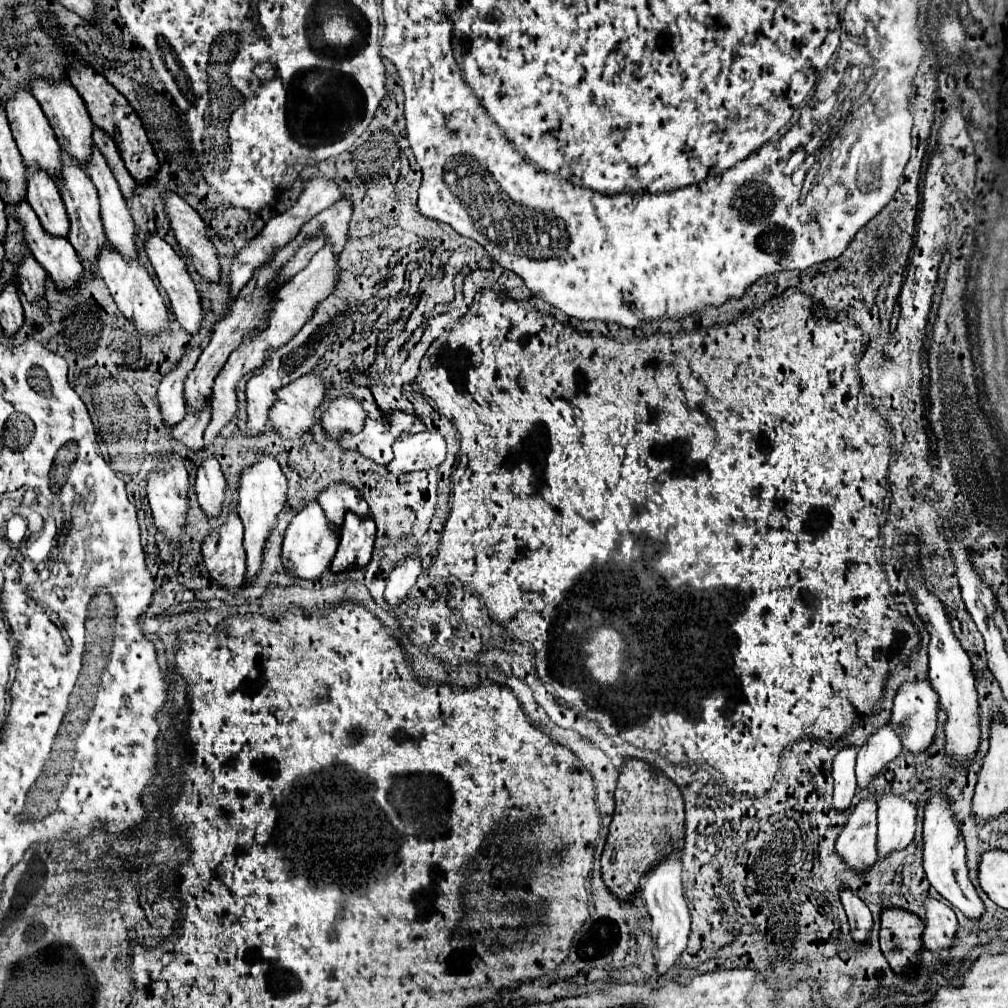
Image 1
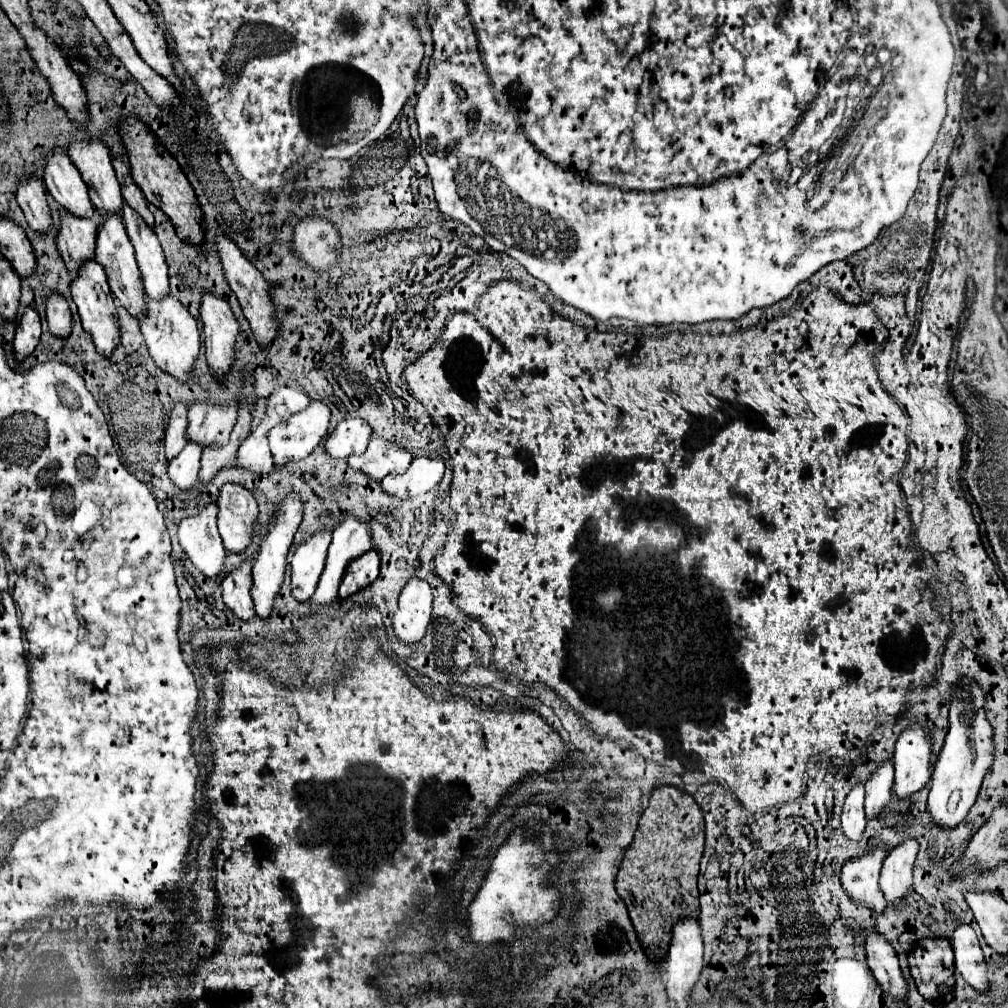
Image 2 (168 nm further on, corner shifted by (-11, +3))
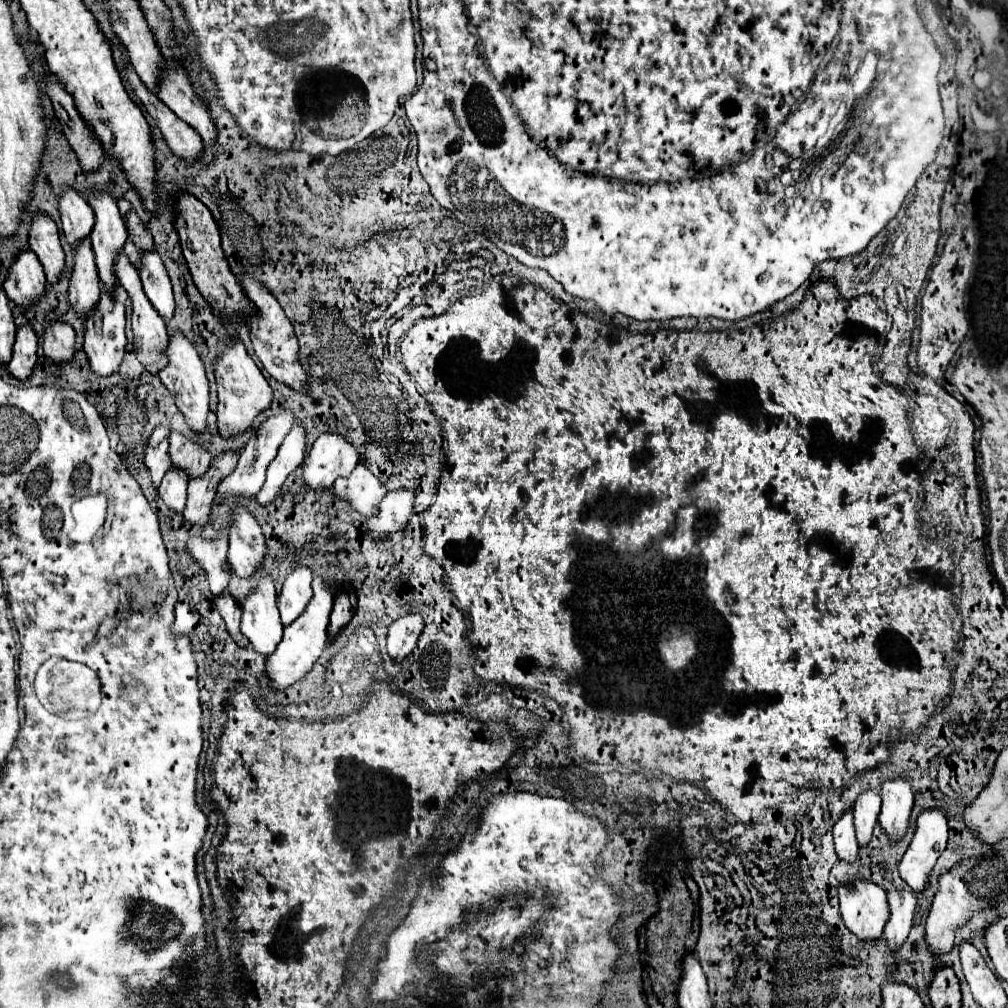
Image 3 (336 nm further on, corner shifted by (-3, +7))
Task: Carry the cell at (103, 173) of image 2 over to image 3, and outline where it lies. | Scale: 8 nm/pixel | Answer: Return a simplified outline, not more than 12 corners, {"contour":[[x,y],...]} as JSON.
{"contour":[[87,191],[99,281],[117,285],[115,259],[127,227],[111,195]]}

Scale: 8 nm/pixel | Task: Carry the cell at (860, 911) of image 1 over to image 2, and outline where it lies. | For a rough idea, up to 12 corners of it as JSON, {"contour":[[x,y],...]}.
{"contour":[[885,935],[865,939],[867,965],[879,985],[905,999],[899,957]]}

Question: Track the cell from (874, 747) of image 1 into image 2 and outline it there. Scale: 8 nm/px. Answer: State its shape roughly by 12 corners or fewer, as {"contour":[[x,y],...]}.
{"contour":[[893,759],[865,783],[865,811],[875,817],[891,799]]}

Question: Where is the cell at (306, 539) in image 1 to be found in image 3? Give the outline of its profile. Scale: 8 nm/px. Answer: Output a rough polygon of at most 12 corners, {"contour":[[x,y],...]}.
{"contour":[[295,567],[277,599],[283,625],[305,611],[313,571]]}

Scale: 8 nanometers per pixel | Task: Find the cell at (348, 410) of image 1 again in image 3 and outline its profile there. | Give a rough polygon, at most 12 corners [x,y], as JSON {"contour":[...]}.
{"contour":[[321,435],[303,461],[303,485],[331,489],[359,455]]}

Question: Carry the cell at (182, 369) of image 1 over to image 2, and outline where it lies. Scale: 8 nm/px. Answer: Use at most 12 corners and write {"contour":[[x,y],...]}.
{"contour":[[177,401],[165,431],[167,459],[187,443],[187,403]]}

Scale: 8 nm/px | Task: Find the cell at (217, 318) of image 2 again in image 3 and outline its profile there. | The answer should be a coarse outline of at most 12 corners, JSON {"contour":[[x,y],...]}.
{"contour":[[241,341],[217,359],[217,427],[251,429],[273,389]]}

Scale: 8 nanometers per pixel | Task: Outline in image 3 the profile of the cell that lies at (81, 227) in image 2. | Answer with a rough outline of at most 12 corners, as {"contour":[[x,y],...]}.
{"contour":[[89,239],[75,247],[69,303],[79,317],[97,307],[101,285]]}

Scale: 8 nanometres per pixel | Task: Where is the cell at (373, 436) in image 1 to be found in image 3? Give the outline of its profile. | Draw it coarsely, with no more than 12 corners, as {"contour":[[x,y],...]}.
{"contour":[[361,463],[337,479],[333,495],[367,519],[387,489]]}

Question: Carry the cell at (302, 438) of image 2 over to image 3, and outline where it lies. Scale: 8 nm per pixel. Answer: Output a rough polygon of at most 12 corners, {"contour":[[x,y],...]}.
{"contour":[[295,425],[267,467],[263,507],[281,493],[285,479],[305,459],[305,429]]}

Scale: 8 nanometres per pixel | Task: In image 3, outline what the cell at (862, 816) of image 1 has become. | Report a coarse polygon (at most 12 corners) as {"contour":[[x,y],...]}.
{"contour":[[875,883],[839,887],[845,927],[877,941],[889,921],[887,893]]}

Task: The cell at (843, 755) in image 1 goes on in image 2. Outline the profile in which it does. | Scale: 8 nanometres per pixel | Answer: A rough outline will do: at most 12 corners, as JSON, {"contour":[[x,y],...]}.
{"contour":[[863,783],[853,785],[841,813],[843,833],[853,841],[865,829]]}

